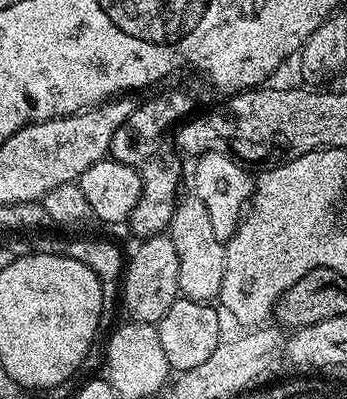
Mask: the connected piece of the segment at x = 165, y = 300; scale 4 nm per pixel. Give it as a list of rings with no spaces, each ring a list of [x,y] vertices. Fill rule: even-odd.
[[[168,235],[148,237],[137,242],[138,250],[129,254],[124,265],[124,276],[120,290],[120,301],[130,312],[129,316],[145,325],[157,326],[159,319],[172,307],[180,294],[178,280],[180,279],[180,259],[176,255],[176,243]]]

